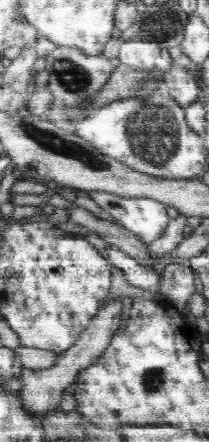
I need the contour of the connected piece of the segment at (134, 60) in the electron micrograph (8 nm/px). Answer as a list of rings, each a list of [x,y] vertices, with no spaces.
[[[140,39],[130,40],[120,47],[118,59],[134,70],[151,70],[161,64],[160,50],[156,43]]]

